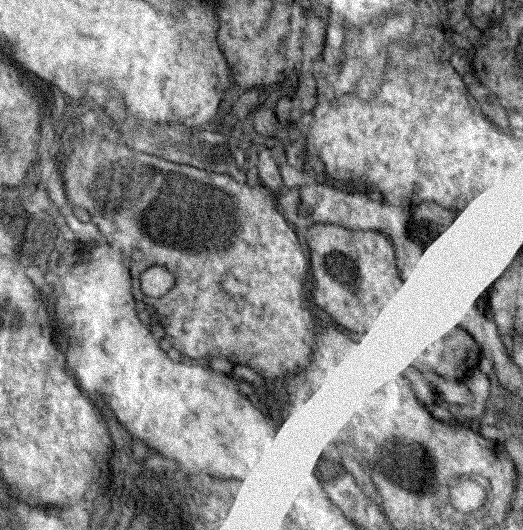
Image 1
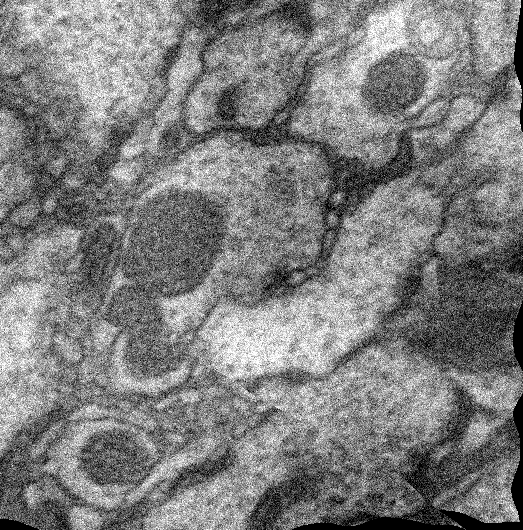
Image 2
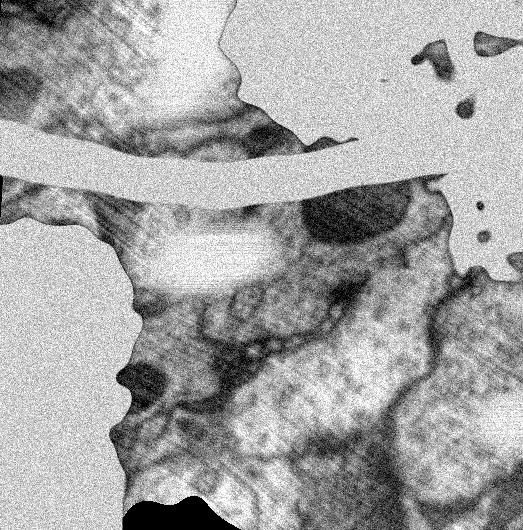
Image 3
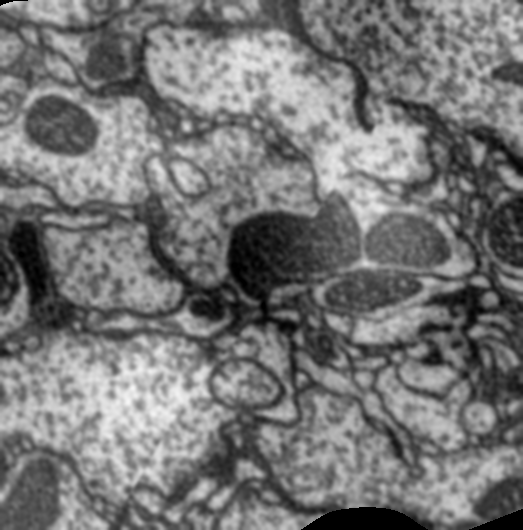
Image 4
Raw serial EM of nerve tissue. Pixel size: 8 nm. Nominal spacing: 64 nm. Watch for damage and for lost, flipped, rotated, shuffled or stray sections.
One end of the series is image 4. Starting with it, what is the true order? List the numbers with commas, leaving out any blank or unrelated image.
4, 3, 2, 1

